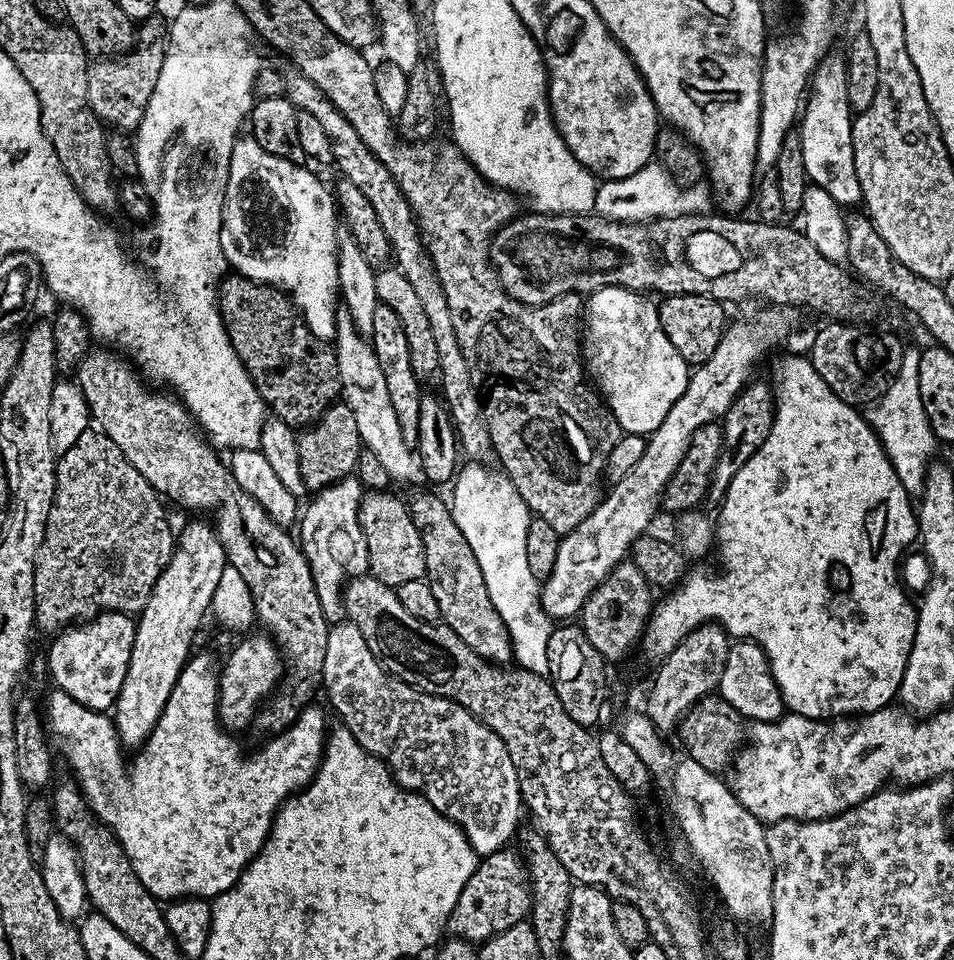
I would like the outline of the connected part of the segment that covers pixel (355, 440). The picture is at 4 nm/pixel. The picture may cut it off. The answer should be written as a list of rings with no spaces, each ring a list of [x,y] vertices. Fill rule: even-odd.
[[[337,402],[320,416],[315,424],[303,429],[297,435],[298,470],[302,470],[302,482],[309,493],[323,491],[339,480],[349,479],[357,471],[361,450],[358,426],[348,405]]]

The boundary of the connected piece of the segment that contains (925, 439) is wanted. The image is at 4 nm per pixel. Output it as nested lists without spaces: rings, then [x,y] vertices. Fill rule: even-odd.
[[[905,347],[900,369],[893,378],[892,385],[866,412],[868,423],[876,431],[876,437],[884,447],[888,461],[894,466],[894,474],[898,474],[898,482],[902,482],[902,486],[912,498],[918,498],[924,493],[924,469],[930,463],[930,457],[933,455],[931,452],[938,447],[937,438],[932,432],[930,422],[926,418],[926,410],[922,406],[922,394],[918,390],[920,353],[919,347]]]

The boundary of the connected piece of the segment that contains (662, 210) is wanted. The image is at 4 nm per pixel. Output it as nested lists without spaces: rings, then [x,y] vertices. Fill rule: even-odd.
[[[649,162],[642,166],[642,170],[634,170],[634,174],[626,178],[603,181],[596,190],[594,212],[605,220],[617,220],[620,224],[646,224],[675,216],[699,215],[702,210],[700,191],[699,187],[678,187],[660,164]]]

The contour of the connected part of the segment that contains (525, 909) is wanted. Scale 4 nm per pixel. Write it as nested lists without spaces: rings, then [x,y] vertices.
[[[509,850],[492,852],[477,863],[474,874],[462,886],[458,902],[448,916],[449,937],[469,942],[483,942],[510,926],[525,923],[532,907],[532,894],[526,883],[526,865],[519,855]]]

